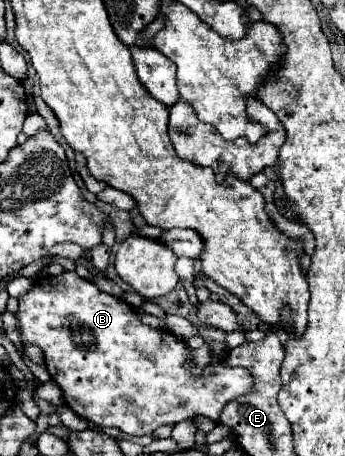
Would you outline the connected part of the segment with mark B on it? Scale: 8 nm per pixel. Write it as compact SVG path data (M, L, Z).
M66 272L60 278L38 278L30 292L18 298L18 334L22 346L34 344L44 352L44 364L52 380L60 386L66 404L86 420L92 420L100 426L114 426L126 434L148 434L162 424L176 424L194 414L202 414L214 422L220 418L222 406L246 394L252 388L252 378L242 368L226 368L222 364L206 366L204 370L186 370L182 364L190 358L190 346L180 342L174 334L166 330L154 330L142 324L136 312L122 302L120 298L102 292L96 284Z

